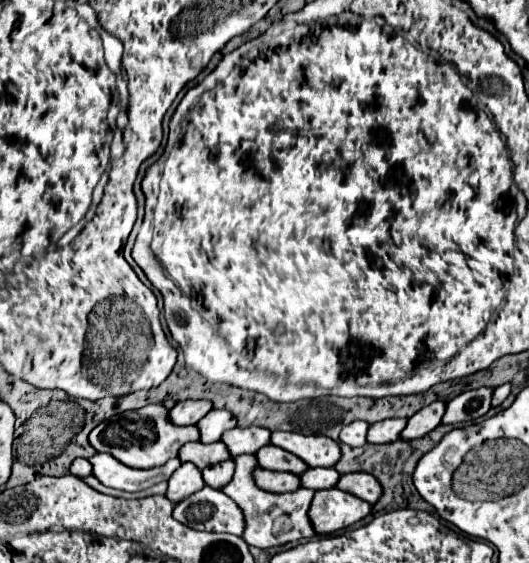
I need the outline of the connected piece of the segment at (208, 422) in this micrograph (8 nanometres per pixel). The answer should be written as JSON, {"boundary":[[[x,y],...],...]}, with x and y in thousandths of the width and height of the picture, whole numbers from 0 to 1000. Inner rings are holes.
{"boundary":[[[399,728],[395,739],[388,739],[380,753],[372,753],[376,782],[388,789],[410,785],[425,764],[444,760],[444,757],[448,757],[448,746],[429,728]]]}

